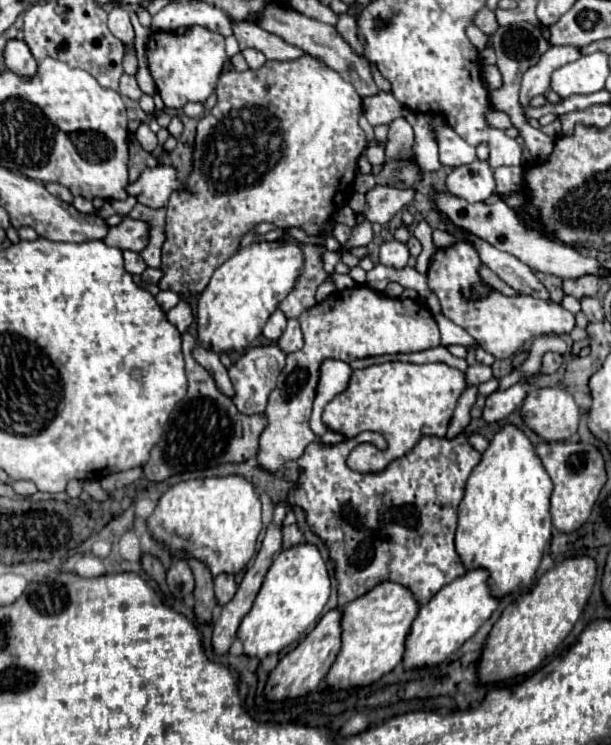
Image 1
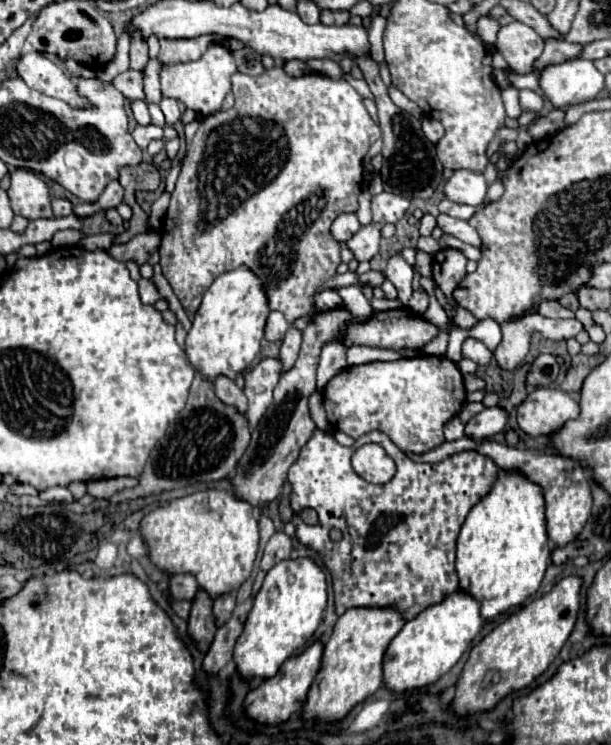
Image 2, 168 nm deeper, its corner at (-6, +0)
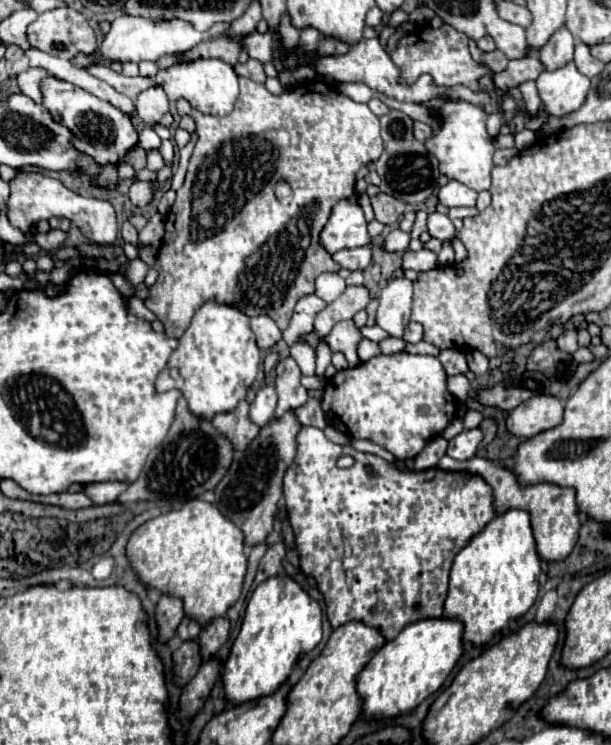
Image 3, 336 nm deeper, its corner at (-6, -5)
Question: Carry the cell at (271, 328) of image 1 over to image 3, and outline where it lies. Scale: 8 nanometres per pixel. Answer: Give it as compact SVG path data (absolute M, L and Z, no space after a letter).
M267 315L251 317L249 325L255 333L259 349L271 349L281 339L281 329L277 327L277 323L273 319L267 319Z

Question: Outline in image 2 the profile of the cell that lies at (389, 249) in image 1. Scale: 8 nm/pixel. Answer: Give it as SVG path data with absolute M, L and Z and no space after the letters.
M395 254L389 258L387 268L385 268L385 276L395 284L397 292L399 292L399 300L403 304L409 302L413 290L411 290L411 282L413 282L413 268L405 262L405 258L401 254Z

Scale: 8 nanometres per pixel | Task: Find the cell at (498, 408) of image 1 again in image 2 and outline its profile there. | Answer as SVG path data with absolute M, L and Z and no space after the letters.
M493 406L473 416L465 426L465 434L471 434L471 438L475 440L485 440L493 434L499 434L505 428L505 424L507 424L507 410L501 406Z

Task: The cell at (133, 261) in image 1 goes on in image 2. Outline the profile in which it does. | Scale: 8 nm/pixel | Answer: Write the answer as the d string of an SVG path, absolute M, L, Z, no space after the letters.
M151 232L151 234L137 234L127 244L115 244L115 246L111 246L109 254L113 258L123 260L123 262L133 260L135 264L143 266L143 264L147 264L149 256L159 248L159 242L161 242L161 236L155 234L155 232Z

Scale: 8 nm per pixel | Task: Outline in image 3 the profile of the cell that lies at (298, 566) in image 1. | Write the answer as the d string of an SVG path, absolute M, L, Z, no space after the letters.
M287 575L263 581L251 595L241 631L223 667L223 693L231 703L247 703L275 693L291 675L301 655L321 641L321 605Z

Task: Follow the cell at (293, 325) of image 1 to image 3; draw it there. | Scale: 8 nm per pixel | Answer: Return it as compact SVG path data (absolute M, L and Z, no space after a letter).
M293 357L281 359L275 371L277 371L275 389L277 389L277 395L279 395L275 419L281 419L287 411L301 407L309 399L309 395L307 395L307 389L299 383L301 371L299 371L299 365L295 363Z

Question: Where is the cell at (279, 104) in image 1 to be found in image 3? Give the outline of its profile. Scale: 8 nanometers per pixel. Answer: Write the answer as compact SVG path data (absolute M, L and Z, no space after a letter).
M239 77L239 99L235 101L235 109L225 115L225 117L215 117L215 115L203 115L201 111L193 109L185 99L177 101L177 111L179 115L191 115L195 125L197 125L197 143L189 161L189 169L187 169L187 177L183 187L177 191L177 199L167 215L167 233L163 237L163 245L159 249L157 261L155 261L155 269L159 273L155 285L149 291L149 297L145 299L145 305L155 313L155 317L163 323L165 327L165 335L179 339L185 329L191 323L191 317L195 315L195 311L207 303L207 301L217 301L223 305L235 305L239 307L239 311L243 311L245 315L253 317L253 315L269 315L271 319L275 319L275 323L279 325L279 329L287 329L291 315L293 315L293 307L295 303L309 293L315 293L315 279L325 273L325 271L339 271L339 267L335 267L335 261L331 259L331 255L327 251L323 251L323 247L319 247L319 231L325 227L329 215L331 215L331 207L339 201L345 199L347 195L353 193L355 187L355 175L361 169L361 165L365 163L373 163L375 159L379 159L379 155L383 153L383 141L379 135L379 117L375 117L371 113L371 109L365 103L355 103L353 99L333 91L333 89L323 89L323 93L319 91L311 91L305 87L297 87L291 91L283 91L281 95L271 95L265 85L255 83L247 77Z

